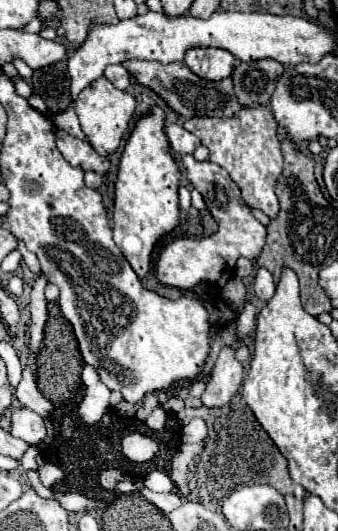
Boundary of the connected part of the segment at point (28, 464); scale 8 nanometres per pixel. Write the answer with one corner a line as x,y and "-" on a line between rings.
29,446
29,450
25,452
25,456
23,456
23,460
21,460
21,466
23,466
25,472
39,468
37,462
35,462
35,456
37,456
37,446

